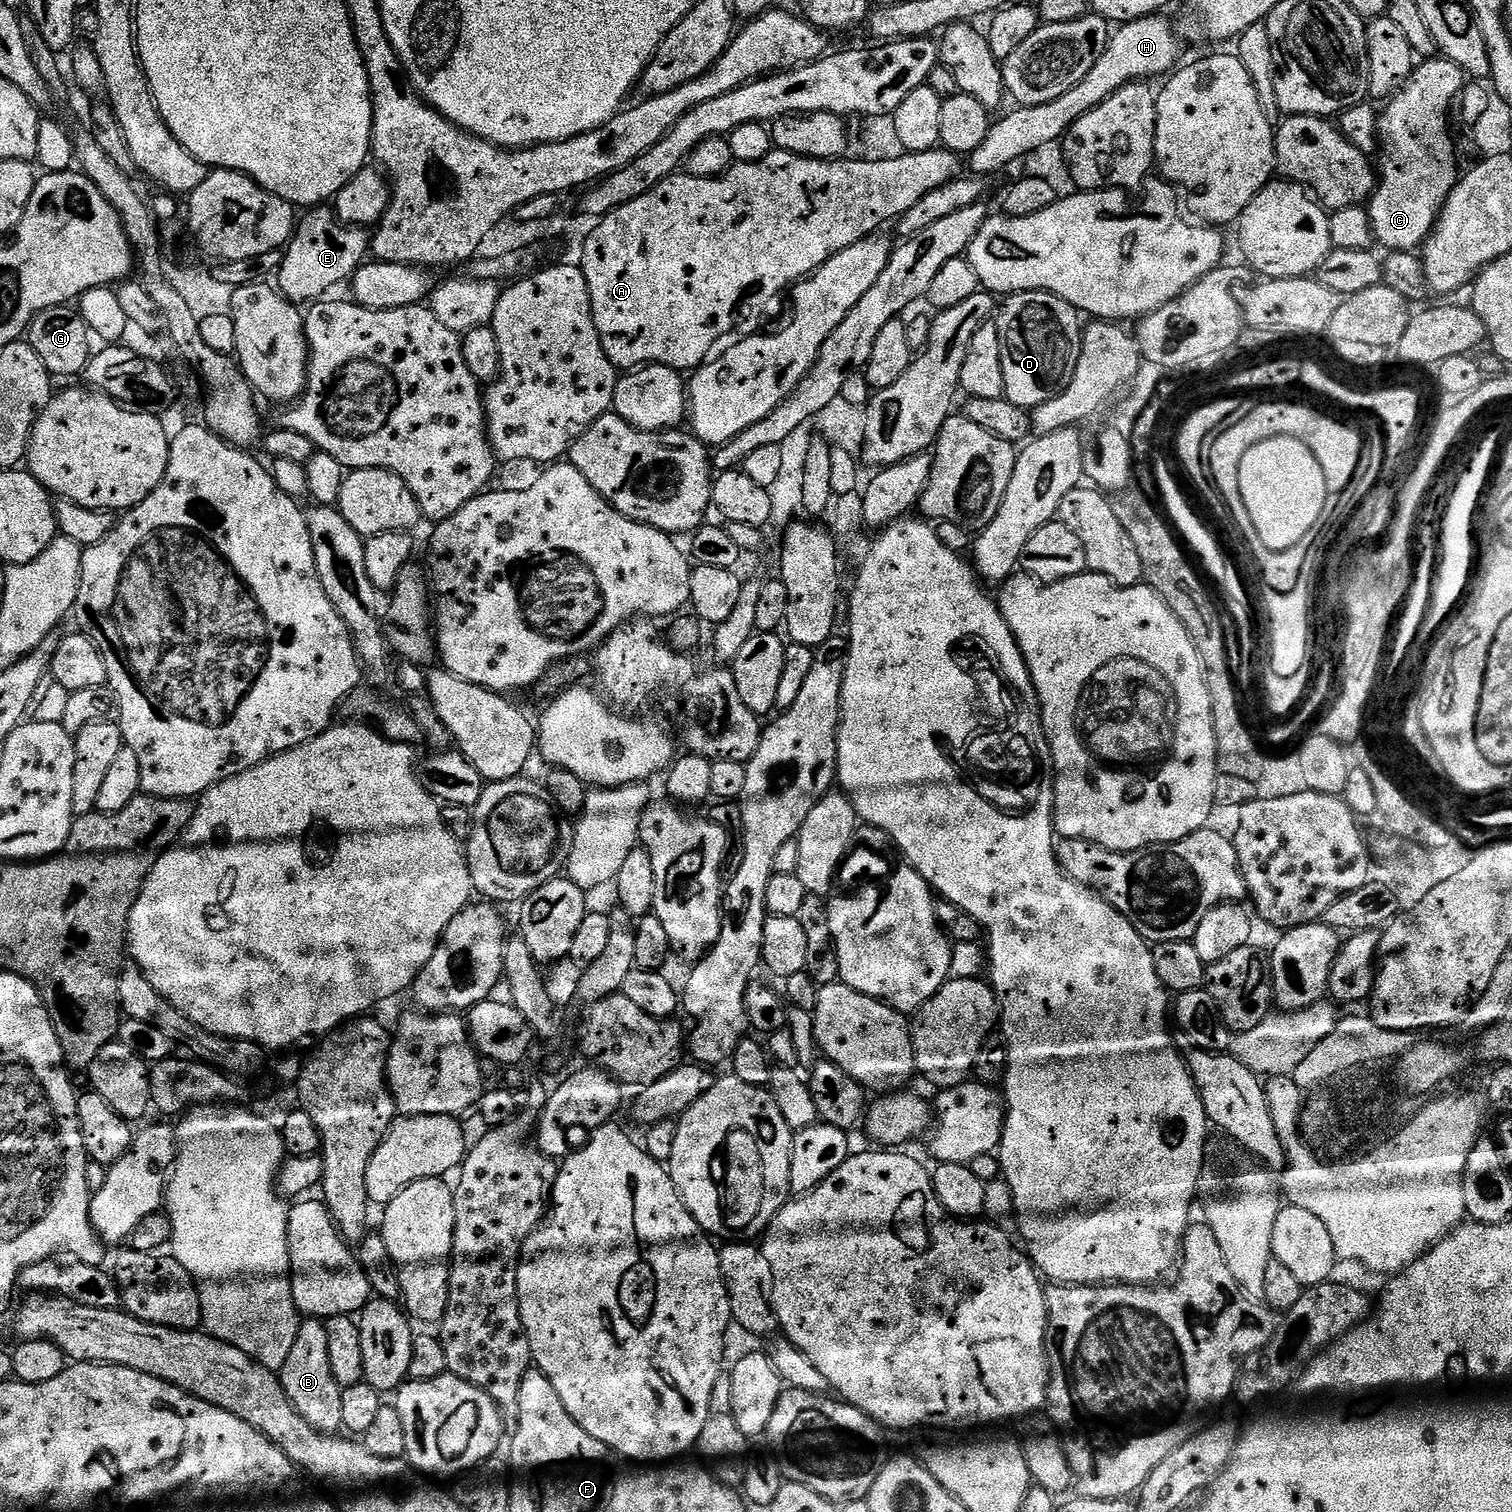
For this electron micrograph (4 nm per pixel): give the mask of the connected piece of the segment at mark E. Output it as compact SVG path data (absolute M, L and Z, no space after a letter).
M317 206L305 211L299 217L283 253L285 256L280 264L279 291L297 306L319 301L343 280L344 283L351 281L352 275L365 263L369 252L369 233L363 228L349 228L347 224L340 223L331 207Z

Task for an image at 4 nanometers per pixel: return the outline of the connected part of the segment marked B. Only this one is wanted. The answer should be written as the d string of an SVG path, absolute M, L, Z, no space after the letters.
M308 1318L294 1338L294 1347L290 1349L290 1358L278 1369L280 1385L286 1390L286 1398L314 1430L325 1434L336 1434L344 1427L342 1422L342 1394L344 1389L334 1382L334 1373L330 1371L330 1345L326 1343L324 1321L319 1318Z

